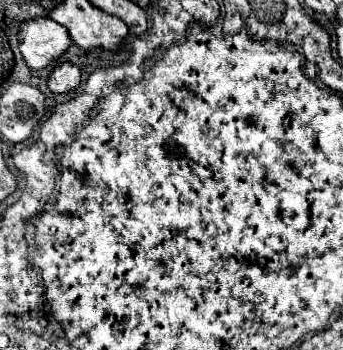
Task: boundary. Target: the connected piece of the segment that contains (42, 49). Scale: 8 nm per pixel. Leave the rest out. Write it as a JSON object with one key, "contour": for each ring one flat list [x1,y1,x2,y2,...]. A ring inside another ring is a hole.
{"contour":[[47,17,23,21,17,31,19,51,31,69,43,69,69,49,69,35,63,25]]}

